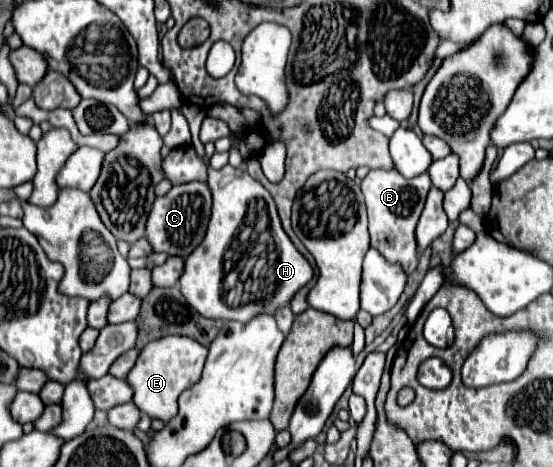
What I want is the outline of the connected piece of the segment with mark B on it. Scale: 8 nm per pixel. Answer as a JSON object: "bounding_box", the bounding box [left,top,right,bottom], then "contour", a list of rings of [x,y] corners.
{"bounding_box":[362,170,430,274],"contour":[[[370,170],[362,180],[362,194],[368,206],[370,222],[370,246],[376,248],[386,260],[400,262],[406,274],[412,274],[418,266],[418,244],[414,240],[414,228],[422,214],[426,194],[430,190],[430,176],[424,172],[412,180],[398,174],[398,170]]]}

